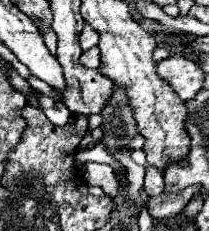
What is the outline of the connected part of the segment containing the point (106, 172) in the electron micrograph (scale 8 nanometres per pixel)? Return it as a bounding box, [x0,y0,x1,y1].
[83,162,120,197]

